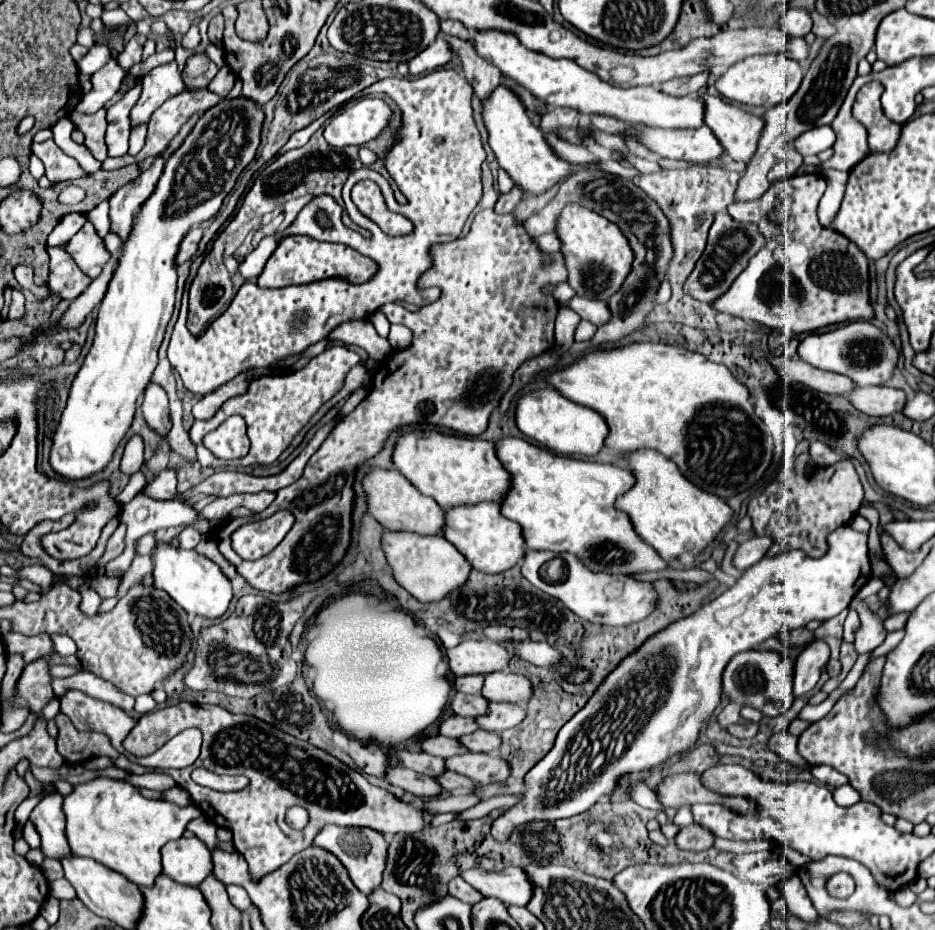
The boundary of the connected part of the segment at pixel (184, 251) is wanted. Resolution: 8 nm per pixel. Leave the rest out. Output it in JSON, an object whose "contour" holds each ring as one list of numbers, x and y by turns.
{"contour":[[194,226,194,228,190,228,188,230,188,234,182,238,182,242,180,242,180,246,178,246,178,252,176,252,176,258,174,258,174,262,176,262,176,266,180,266,182,262,186,262,194,252,196,252,196,246,198,246,198,242,200,242,200,238,202,238,202,228,198,228,198,226]]}

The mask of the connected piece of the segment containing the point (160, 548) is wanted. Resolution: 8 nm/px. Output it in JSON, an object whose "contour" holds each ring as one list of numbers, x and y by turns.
{"contour":[[156,542,152,550,154,586,166,590,186,612,206,618,220,618,232,600,232,584,210,558,196,550,184,550,170,542]]}

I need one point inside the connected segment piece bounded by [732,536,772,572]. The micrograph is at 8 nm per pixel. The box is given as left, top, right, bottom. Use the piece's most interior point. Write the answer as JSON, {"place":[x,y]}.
{"place":[749,552]}

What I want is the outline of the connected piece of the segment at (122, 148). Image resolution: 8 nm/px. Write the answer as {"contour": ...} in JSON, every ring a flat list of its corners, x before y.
{"contour":[[138,84,134,90,124,94,114,106,106,112,107,128,105,143,108,149,108,157,120,157,128,152,130,137,130,110,136,104,140,96,142,86]]}

